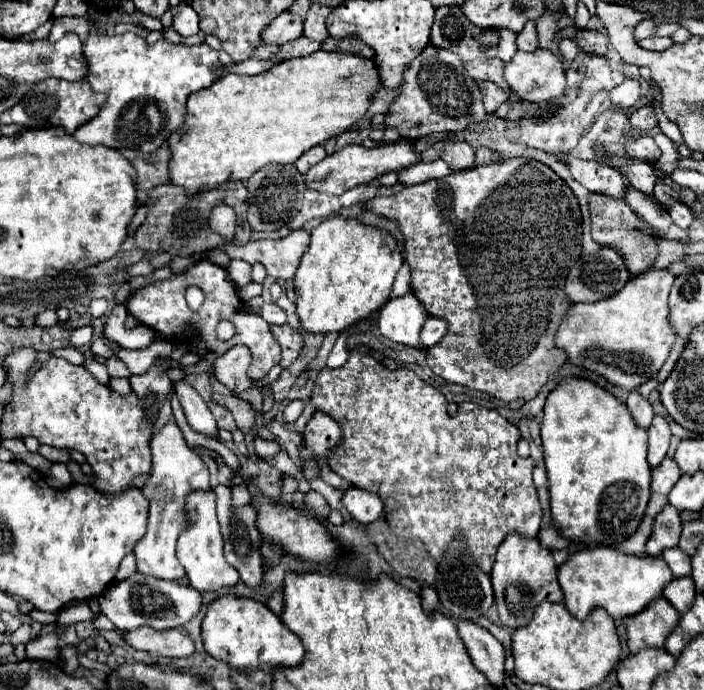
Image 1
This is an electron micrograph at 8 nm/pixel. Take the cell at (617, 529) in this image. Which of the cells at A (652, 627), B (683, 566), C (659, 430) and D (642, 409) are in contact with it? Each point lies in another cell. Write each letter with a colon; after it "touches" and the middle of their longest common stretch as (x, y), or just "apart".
A: apart
B: apart
C: touches (646, 451)
D: touches (632, 418)

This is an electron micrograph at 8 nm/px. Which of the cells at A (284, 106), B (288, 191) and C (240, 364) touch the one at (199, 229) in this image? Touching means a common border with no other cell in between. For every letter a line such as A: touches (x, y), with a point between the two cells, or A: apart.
A: touches (205, 190)
B: touches (248, 206)
C: apart

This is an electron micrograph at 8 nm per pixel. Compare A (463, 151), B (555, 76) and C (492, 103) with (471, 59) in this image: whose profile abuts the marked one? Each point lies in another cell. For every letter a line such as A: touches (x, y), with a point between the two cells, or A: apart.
A: apart
B: touches (507, 81)
C: touches (496, 84)

